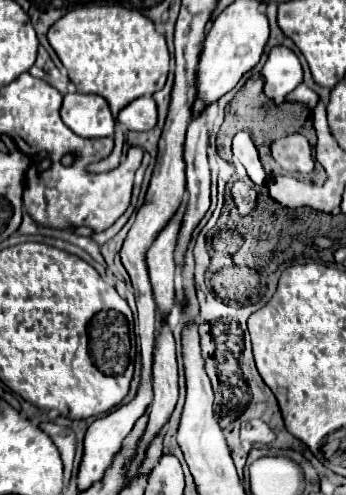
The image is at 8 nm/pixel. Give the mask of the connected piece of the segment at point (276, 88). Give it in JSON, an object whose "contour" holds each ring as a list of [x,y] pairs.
{"contour":[[[276,46],[270,50],[268,62],[262,68],[262,76],[266,80],[266,96],[280,104],[302,82],[302,66],[292,50]]]}

